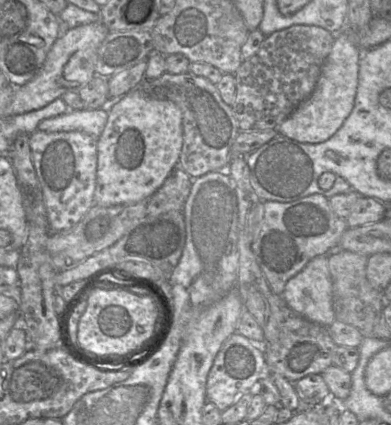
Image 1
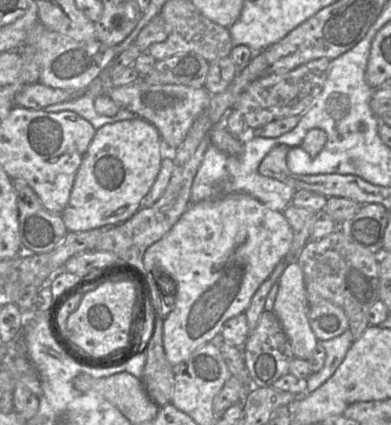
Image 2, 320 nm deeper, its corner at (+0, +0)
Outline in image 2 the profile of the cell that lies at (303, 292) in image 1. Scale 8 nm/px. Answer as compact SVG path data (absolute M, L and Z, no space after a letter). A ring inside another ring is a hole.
M292 260L278 279L278 291L273 306L295 357L307 360L318 339L311 329L308 312L310 304L300 265Z

